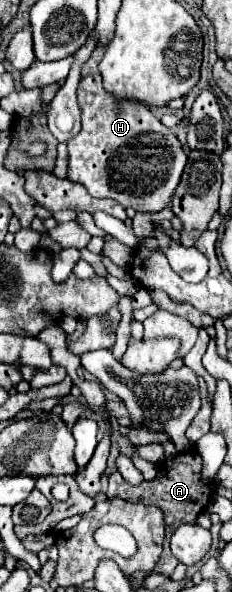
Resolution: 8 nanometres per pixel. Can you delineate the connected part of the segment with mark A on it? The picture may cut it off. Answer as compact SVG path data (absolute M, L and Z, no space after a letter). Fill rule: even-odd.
M185 450L185 452L179 452L173 460L165 460L163 464L159 464L157 476L151 482L143 482L141 486L129 486L119 472L109 474L107 496L109 498L119 496L119 498L133 503L141 501L144 504L153 504L153 506L163 510L163 514L165 514L165 546L163 546L163 554L161 554L161 560L159 560L159 568L155 568L155 572L161 572L161 574L169 576L177 566L177 558L169 550L171 534L181 524L195 524L197 514L203 508L207 508L207 504L211 500L213 488L215 486L203 486L201 484L201 456L195 450Z

